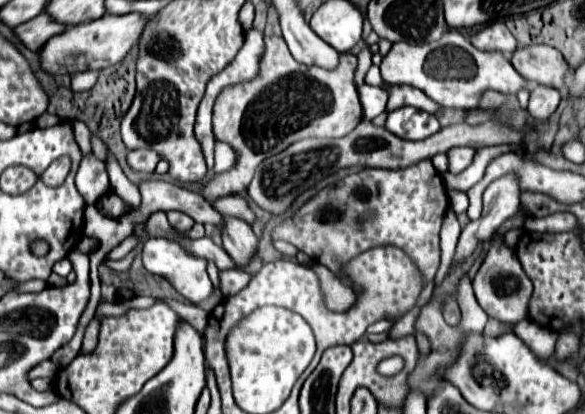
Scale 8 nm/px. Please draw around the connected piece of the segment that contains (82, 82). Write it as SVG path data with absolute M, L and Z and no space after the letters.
M90 70L74 74L72 76L72 90L74 92L86 92L96 84L96 78L98 78L98 72L90 72Z

